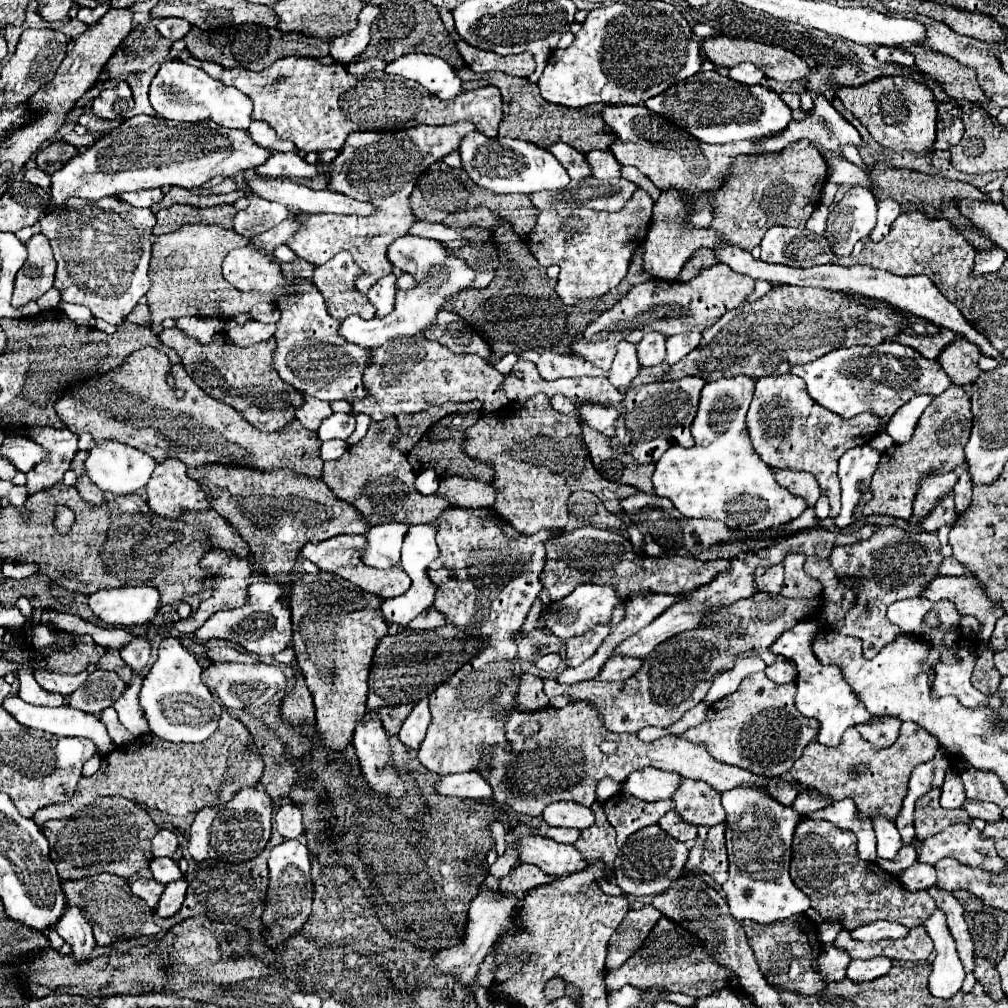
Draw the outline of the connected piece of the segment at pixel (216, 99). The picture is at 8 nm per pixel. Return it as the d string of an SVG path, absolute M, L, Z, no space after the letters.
M180 60L164 62L150 84L150 104L156 114L164 120L180 120L180 122L198 122L198 120L214 120L226 128L248 128L252 122L252 102L246 94L236 88L224 86L216 82L206 72L196 66L190 66Z

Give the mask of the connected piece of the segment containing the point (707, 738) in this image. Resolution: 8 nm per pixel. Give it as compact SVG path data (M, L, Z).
M764 672L750 674L742 680L736 692L716 700L708 710L708 718L700 726L686 730L682 738L706 744L708 752L724 764L732 764L754 774L784 776L802 756L804 748L818 736L818 720L802 716L794 698L794 682L776 684Z

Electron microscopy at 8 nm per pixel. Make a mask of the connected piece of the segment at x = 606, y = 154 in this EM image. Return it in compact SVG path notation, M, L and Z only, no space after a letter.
M592 150L586 154L586 160L592 166L591 175L596 178L609 179L621 175L621 168L610 150Z

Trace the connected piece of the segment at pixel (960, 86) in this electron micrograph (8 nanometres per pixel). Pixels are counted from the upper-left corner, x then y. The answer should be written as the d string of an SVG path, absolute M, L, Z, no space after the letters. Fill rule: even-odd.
M908 46L906 52L916 58L916 68L934 78L948 96L970 102L986 102L986 96L980 90L976 72L972 68L966 68L954 58L938 54L928 46Z

